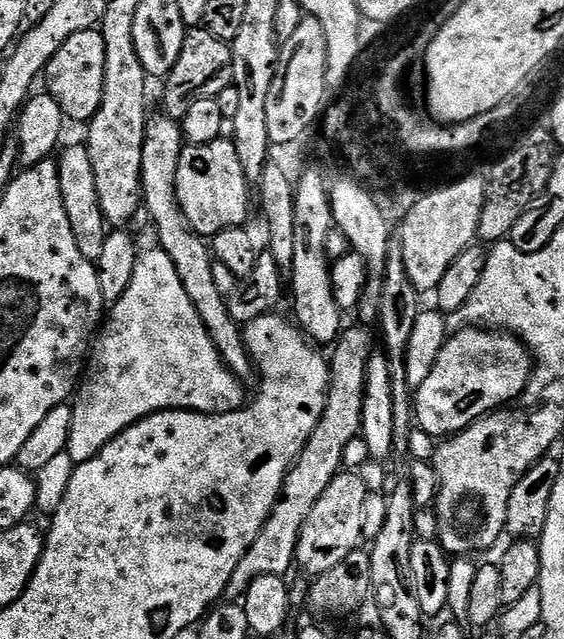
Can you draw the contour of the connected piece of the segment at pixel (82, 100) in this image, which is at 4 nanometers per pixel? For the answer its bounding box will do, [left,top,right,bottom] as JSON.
[44,28,106,122]

